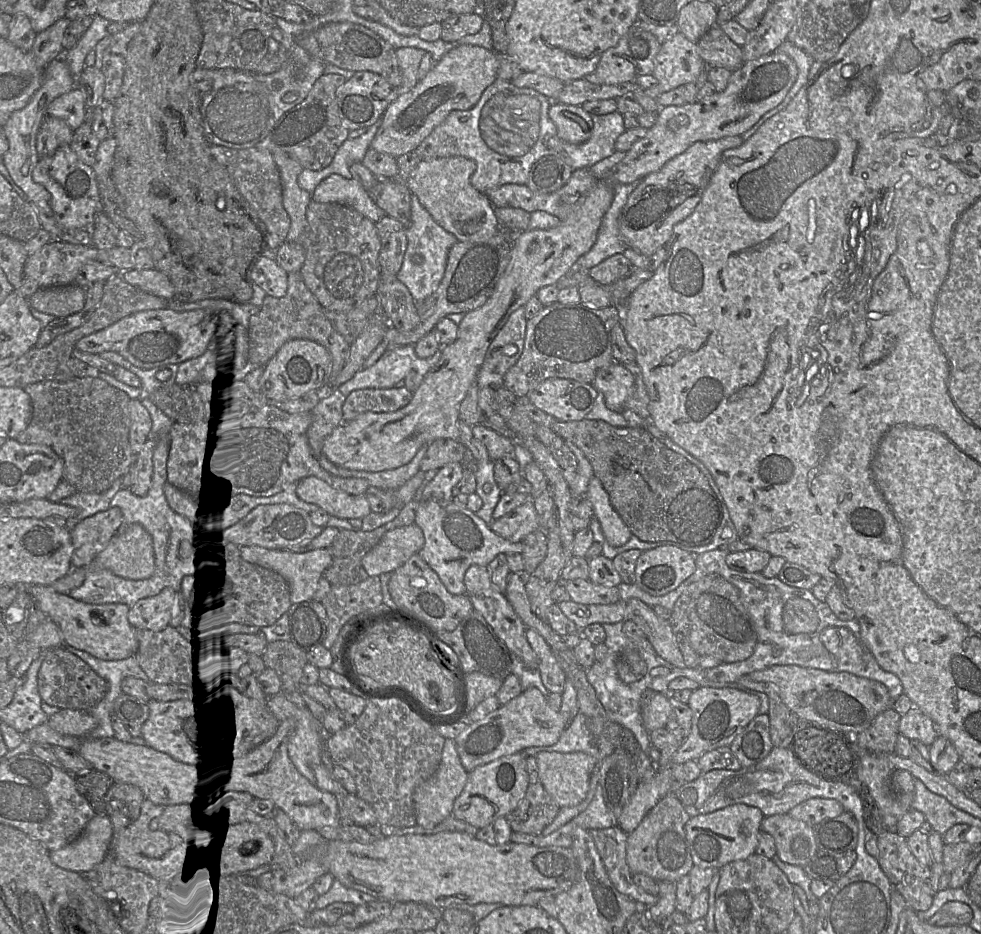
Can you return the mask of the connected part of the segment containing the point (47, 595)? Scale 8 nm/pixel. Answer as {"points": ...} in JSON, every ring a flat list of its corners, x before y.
{"points":[[31,585,29,593,39,608,60,628,64,642,101,660,121,660,138,650,136,629,129,623,129,606,123,603,90,604,56,592,51,586]]}

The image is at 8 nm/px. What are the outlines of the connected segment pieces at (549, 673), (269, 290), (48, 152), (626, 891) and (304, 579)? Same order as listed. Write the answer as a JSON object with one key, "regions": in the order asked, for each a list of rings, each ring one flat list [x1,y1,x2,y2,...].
{"regions":[[[527,628,525,635,537,657,537,669,542,684,549,693,562,694,564,691,566,675,560,667,551,647,546,640,532,628]],[[262,252,255,260,250,279,266,296,280,298,287,290,287,272,282,269,271,252]],[[47,115,36,139,39,158,52,156,60,147,70,145,73,132,64,120]],[[619,827,587,830,591,835,606,872,614,887,635,902,652,905,656,897,645,892,632,880,626,861,627,835]],[[248,546,236,549,236,559,272,570,282,576,289,584,291,606,312,600,317,582,331,564,331,555,327,548,294,553,288,550]]]}

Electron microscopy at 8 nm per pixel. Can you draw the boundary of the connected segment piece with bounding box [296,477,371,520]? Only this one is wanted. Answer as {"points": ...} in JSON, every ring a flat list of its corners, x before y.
{"points":[[306,477,298,481,297,497,314,504,329,516,339,519,363,519,371,513,365,495,350,495,338,491,316,477]]}

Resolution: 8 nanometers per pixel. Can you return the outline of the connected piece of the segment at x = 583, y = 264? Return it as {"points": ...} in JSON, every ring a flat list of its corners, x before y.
{"points":[[637,183,613,185,614,199,602,218,597,239,591,249,576,262,580,270,589,271,609,257,622,254,628,248,620,235,618,219]]}

